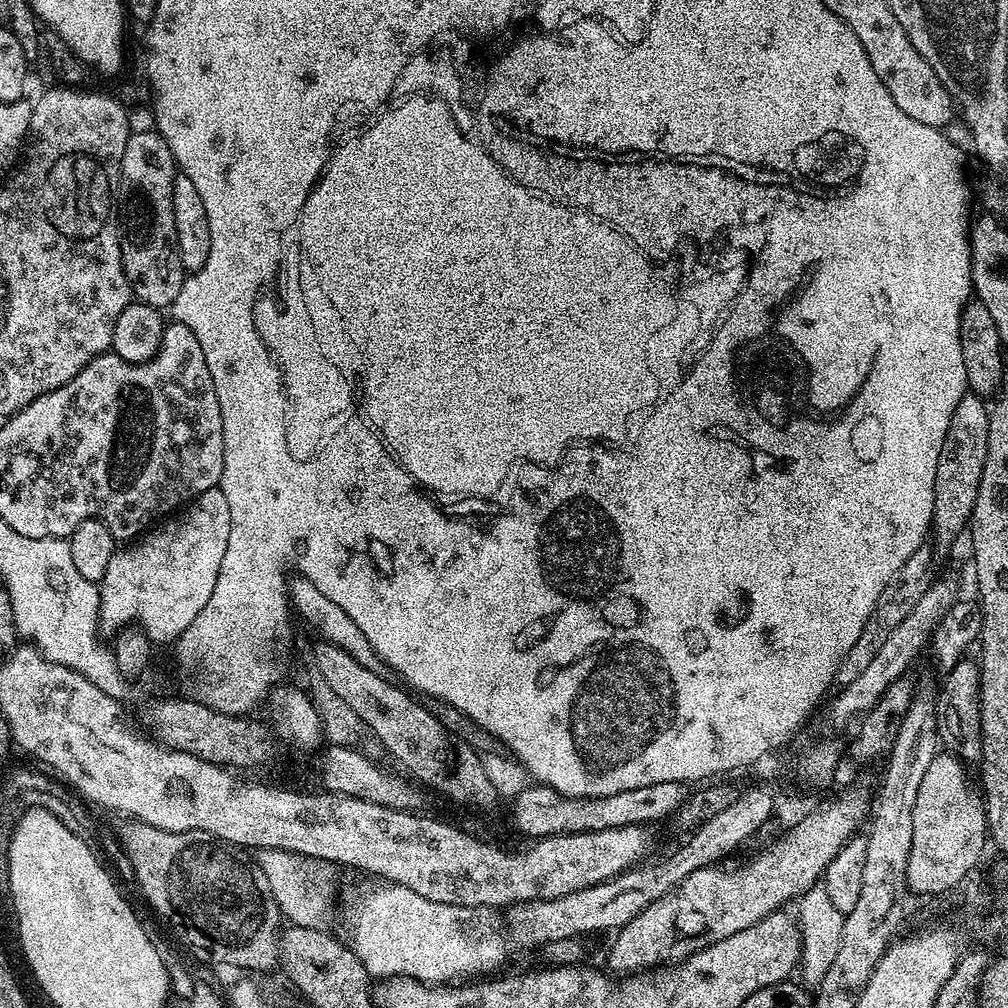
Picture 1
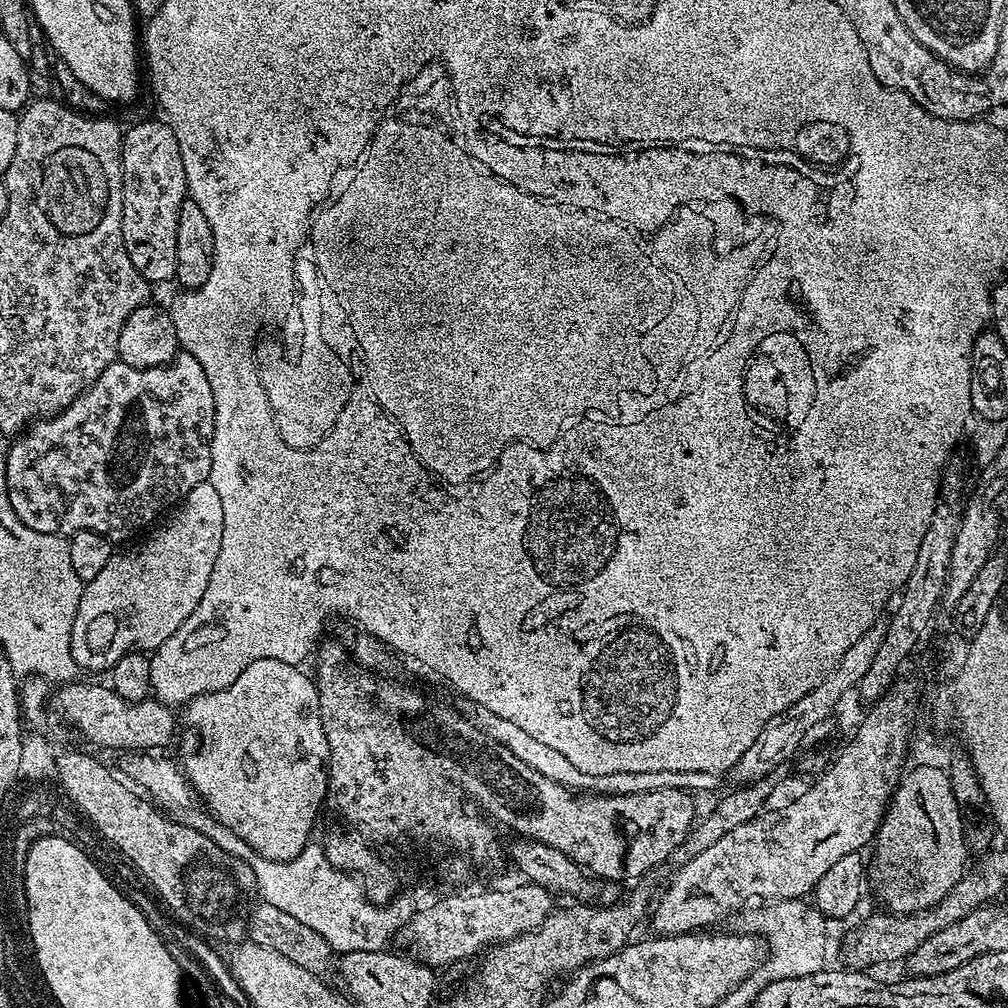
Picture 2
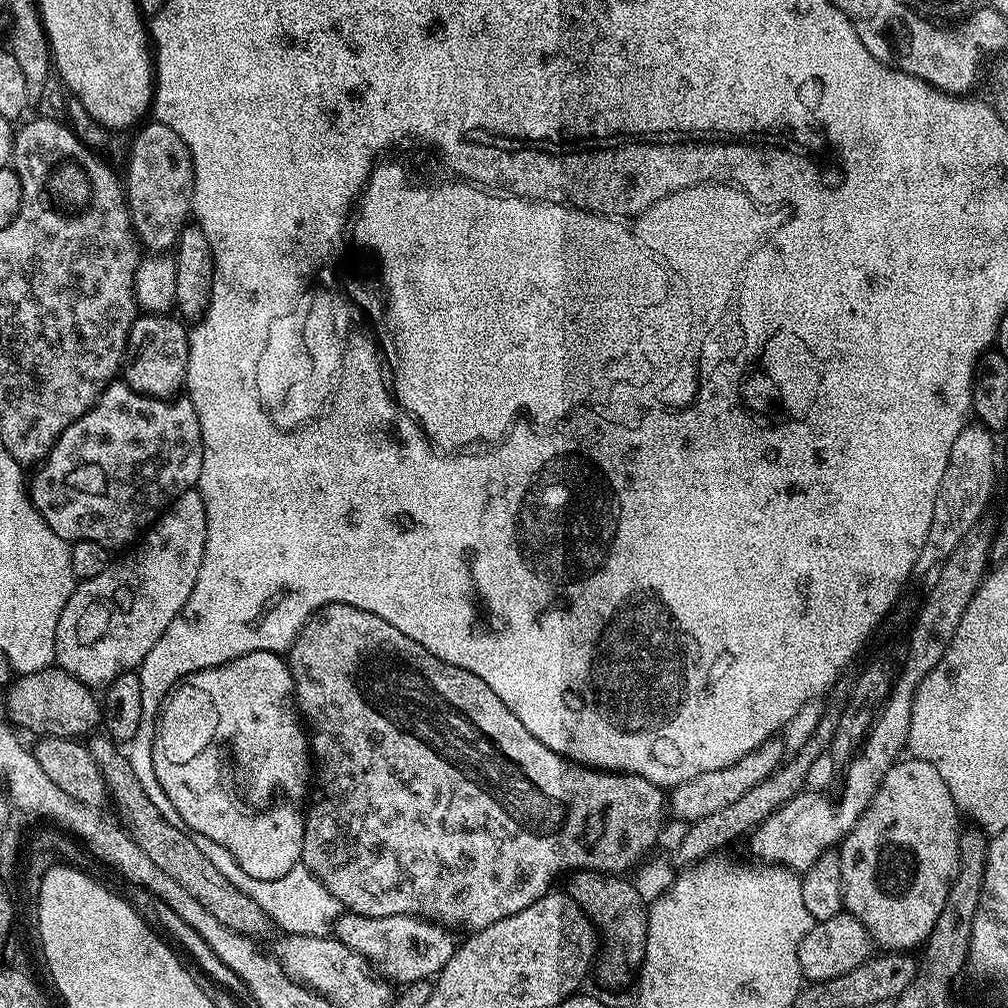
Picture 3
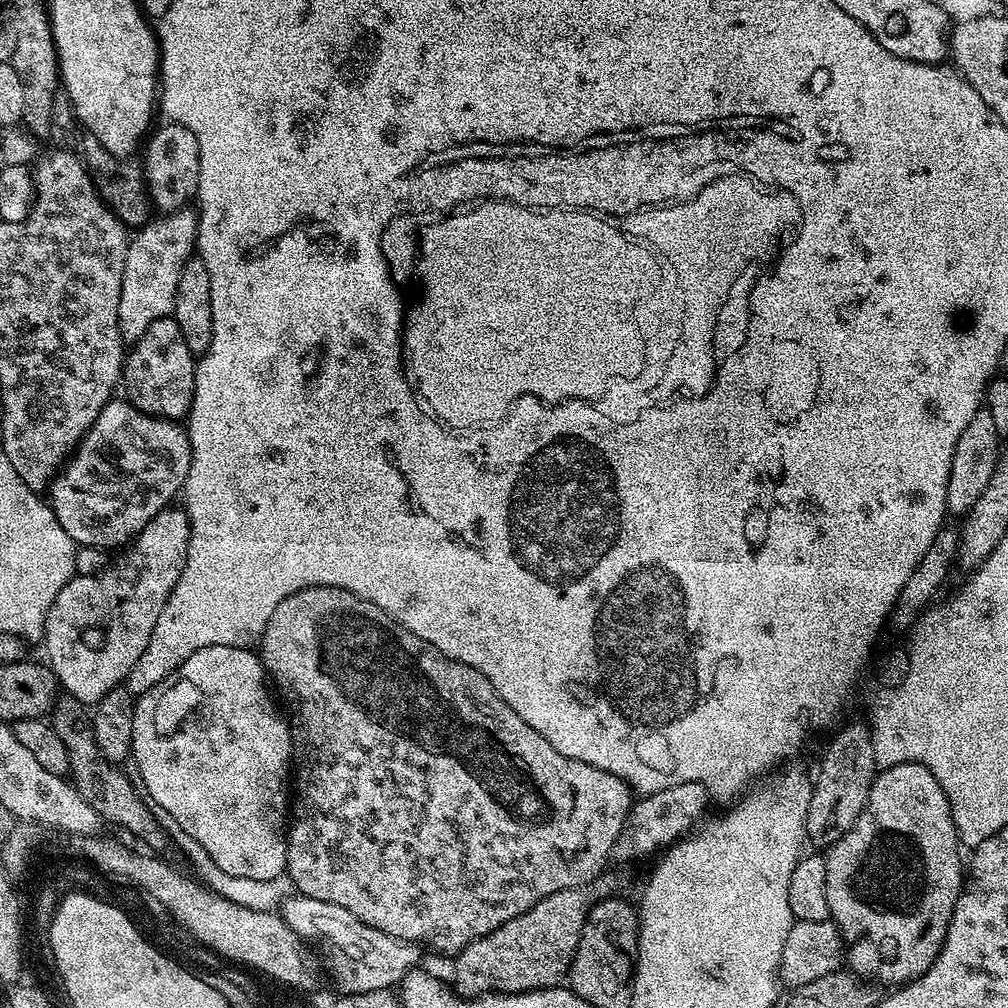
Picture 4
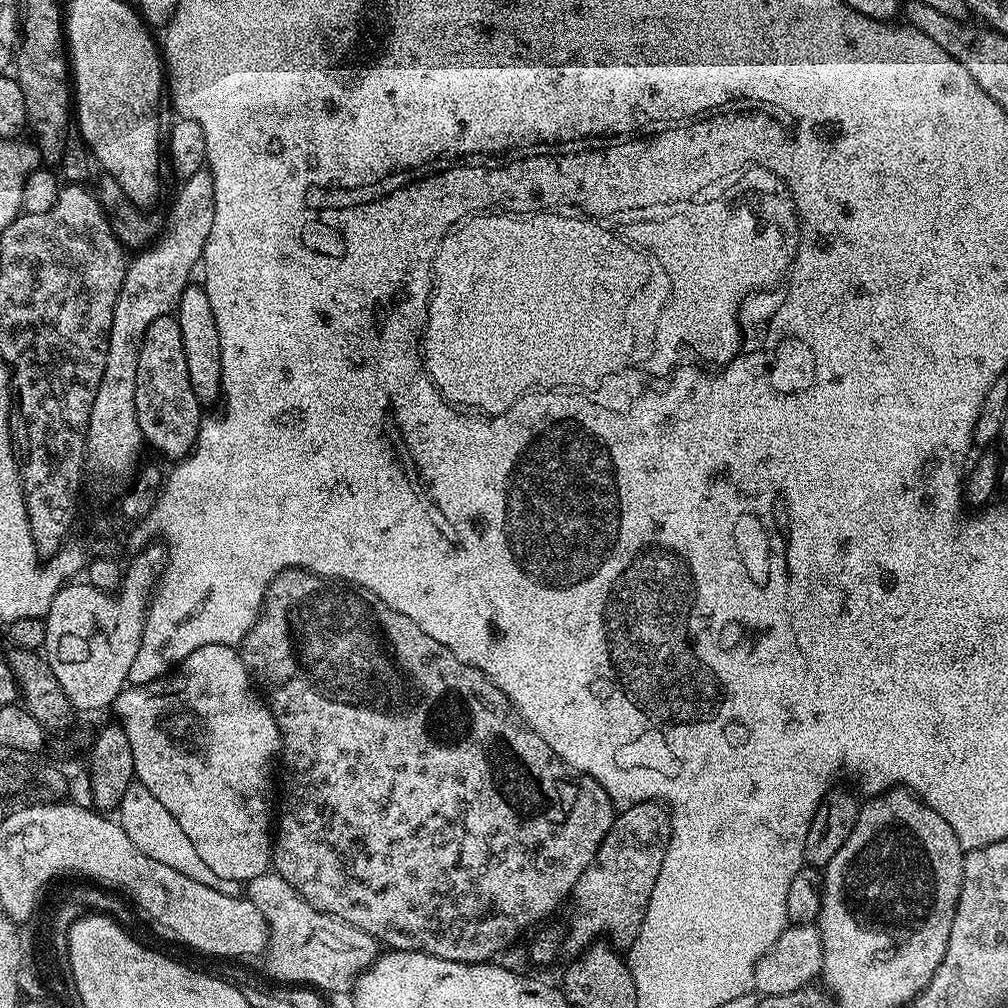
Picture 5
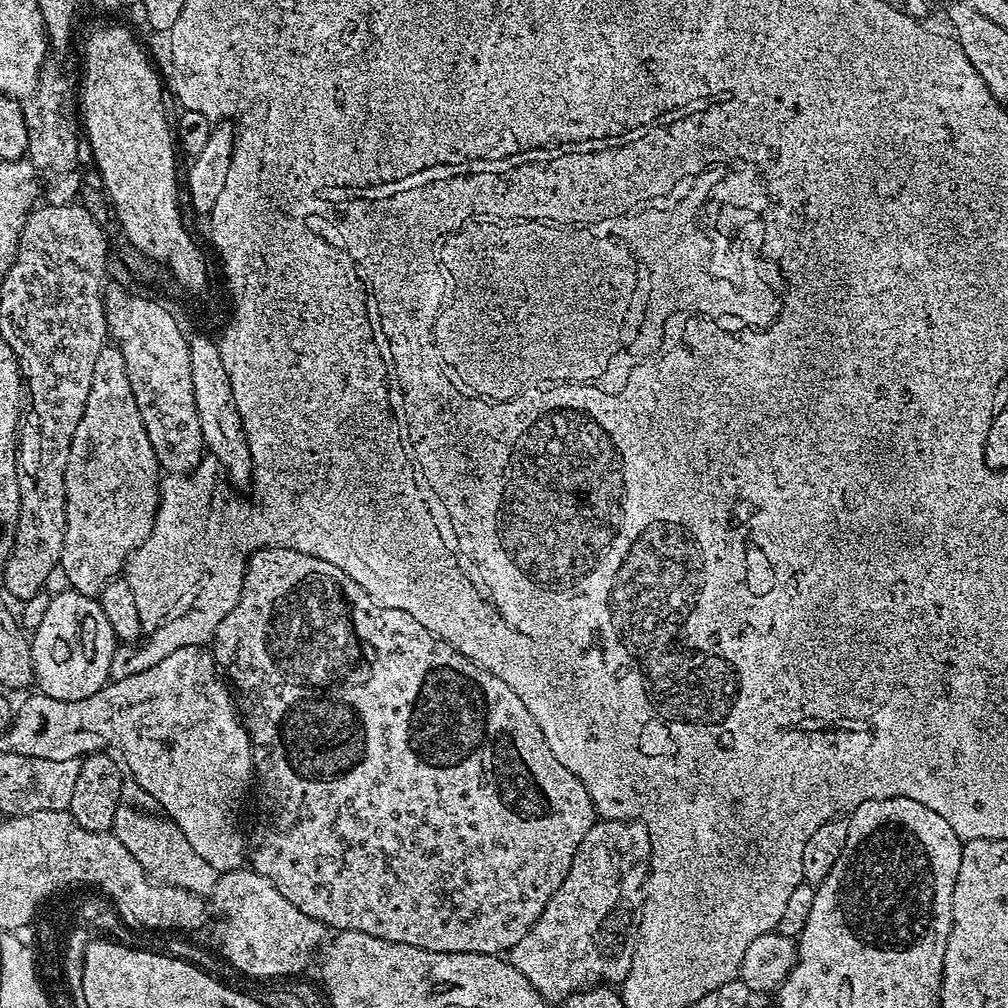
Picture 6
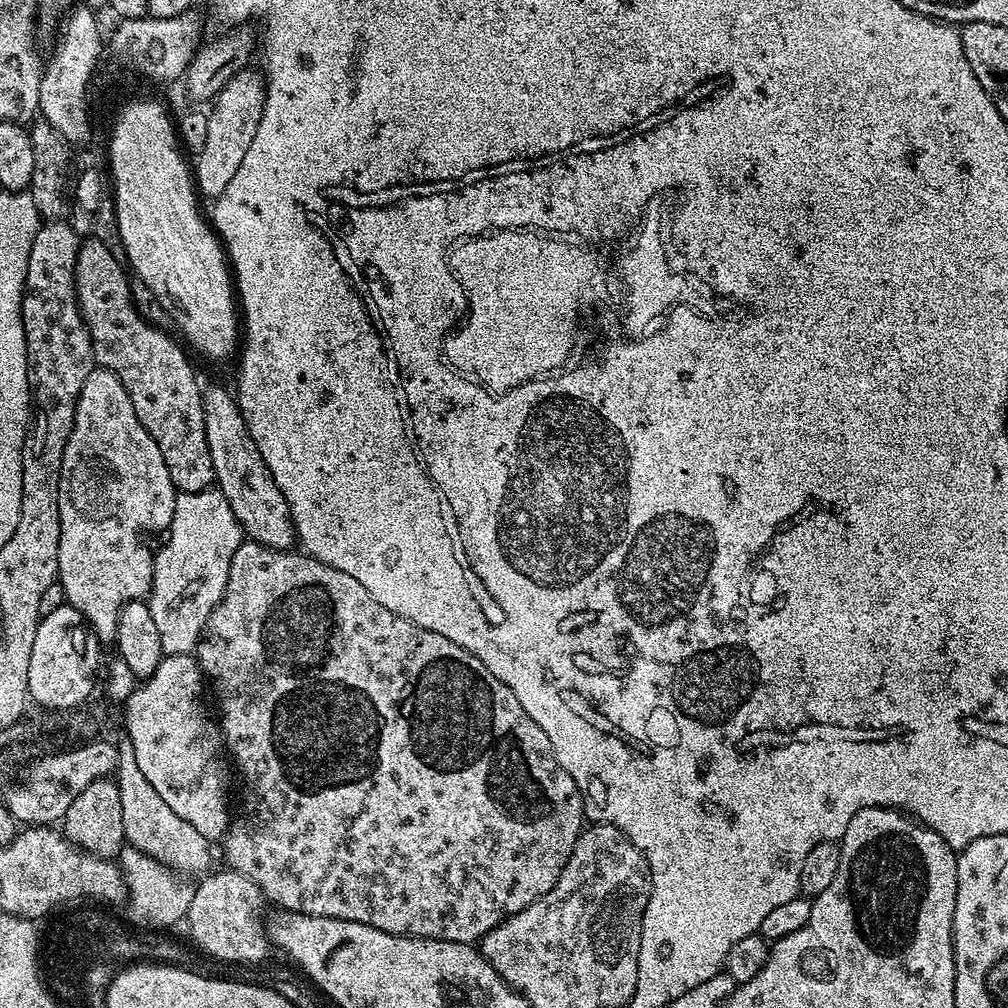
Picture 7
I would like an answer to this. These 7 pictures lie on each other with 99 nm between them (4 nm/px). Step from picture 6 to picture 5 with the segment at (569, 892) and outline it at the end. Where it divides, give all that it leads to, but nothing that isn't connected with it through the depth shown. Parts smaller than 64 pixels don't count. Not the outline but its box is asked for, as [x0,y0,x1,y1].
[568,802,674,950]

